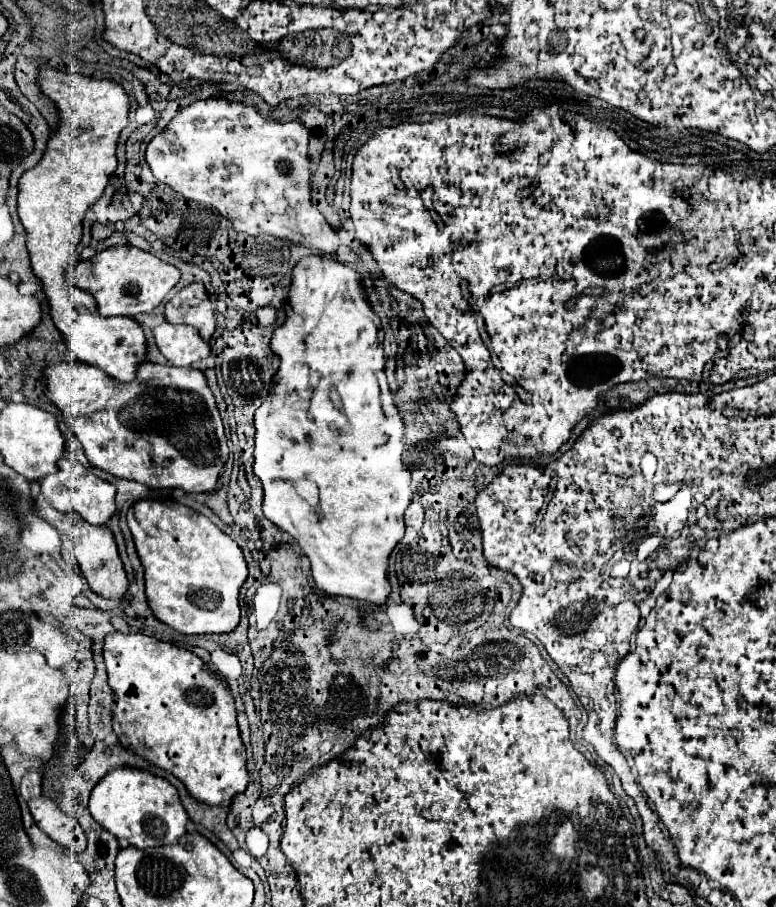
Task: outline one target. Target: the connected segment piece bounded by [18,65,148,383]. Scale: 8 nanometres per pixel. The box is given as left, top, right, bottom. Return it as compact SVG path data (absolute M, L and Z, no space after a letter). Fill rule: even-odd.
M48 65L38 67L38 79L36 79L40 91L50 97L62 115L60 129L50 137L48 147L44 151L44 157L34 165L34 169L28 169L20 181L18 181L18 215L26 229L26 245L30 253L30 263L34 275L42 281L44 295L50 305L50 317L54 325L62 333L66 340L68 350L82 363L94 365L108 373L110 377L118 381L132 381L136 377L136 369L140 363L146 361L148 343L146 335L142 331L142 325L132 317L102 317L96 311L96 301L90 293L72 287L66 281L66 273L76 261L76 247L82 237L82 221L86 211L94 205L94 201L104 193L110 177L114 175L114 169L118 165L116 161L116 145L120 131L128 125L128 113L130 113L130 99L122 85L110 79L94 79L84 77L80 73L64 73L56 71Z

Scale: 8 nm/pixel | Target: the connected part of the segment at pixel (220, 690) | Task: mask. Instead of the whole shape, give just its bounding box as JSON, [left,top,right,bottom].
[104,631,246,805]

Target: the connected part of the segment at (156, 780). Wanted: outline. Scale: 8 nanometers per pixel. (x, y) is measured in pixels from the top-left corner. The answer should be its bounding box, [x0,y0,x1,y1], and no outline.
[90,767,188,849]

